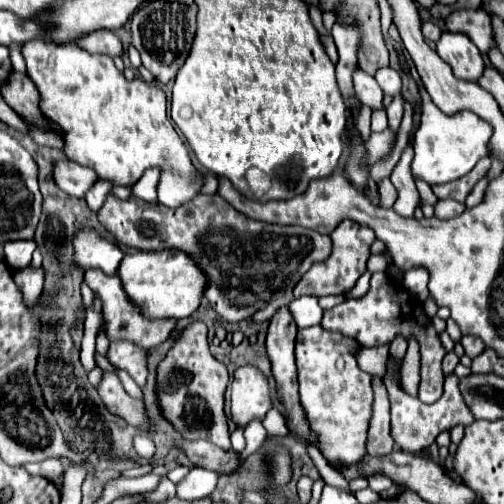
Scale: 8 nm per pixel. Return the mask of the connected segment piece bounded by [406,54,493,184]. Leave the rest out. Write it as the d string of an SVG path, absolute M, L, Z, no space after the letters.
M408 54L406 56L407 62L411 66L411 75L421 92L421 100L423 100L423 116L421 116L421 126L415 134L415 158L411 164L413 176L425 180L427 184L453 182L453 180L465 176L481 158L489 156L489 138L493 134L491 124L471 112L461 112L461 114L453 114L453 116L439 112L439 108L435 108L435 104L431 102L431 98L423 87L410 56Z

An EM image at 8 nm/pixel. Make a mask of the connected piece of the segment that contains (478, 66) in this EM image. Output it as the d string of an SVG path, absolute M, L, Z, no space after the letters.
M445 32L437 42L437 54L453 68L453 74L459 80L477 82L485 70L483 56L467 34Z

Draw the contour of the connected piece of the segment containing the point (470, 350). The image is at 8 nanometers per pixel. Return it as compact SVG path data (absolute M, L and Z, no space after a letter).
M463 336L463 338L461 338L461 344L463 344L465 354L467 354L469 358L475 358L479 352L485 350L485 342L483 342L481 338L477 338L477 336Z

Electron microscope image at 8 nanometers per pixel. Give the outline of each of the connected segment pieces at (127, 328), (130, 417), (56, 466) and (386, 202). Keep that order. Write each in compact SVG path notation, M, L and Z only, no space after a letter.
M87 270L85 272L85 282L89 284L91 290L95 290L101 300L103 300L103 316L105 316L105 334L109 338L109 342L119 342L119 340L127 340L135 346L139 346L143 352L149 352L153 348L157 348L159 344L163 344L165 340L169 340L175 332L175 326L177 326L177 320L149 320L141 314L139 306L135 306L125 290L123 290L123 284L121 284L121 278L115 274L115 276L107 276L103 274L101 270Z
M103 372L103 378L97 384L97 392L99 392L99 398L103 400L103 404L107 406L107 410L111 414L117 414L117 416L125 418L135 428L145 428L147 426L147 416L145 416L143 402L127 396L127 392L123 390L117 374Z
M45 460L41 464L27 464L25 470L29 474L39 474L43 478L53 478L53 476L57 476L57 474L63 472L63 466L61 466L59 460Z
M383 180L379 184L379 194L381 194L381 208L391 208L397 200L397 190L391 184L391 180Z

